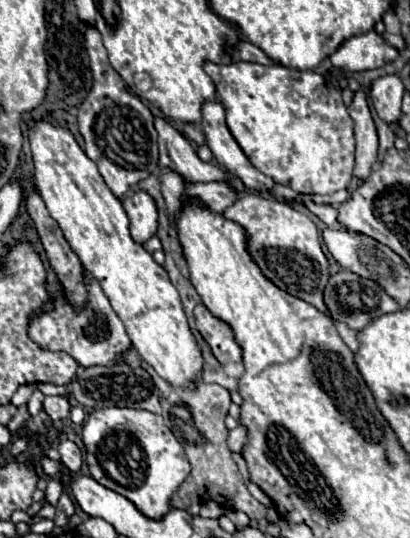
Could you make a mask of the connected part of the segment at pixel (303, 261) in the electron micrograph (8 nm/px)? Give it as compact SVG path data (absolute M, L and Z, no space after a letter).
M250 192L238 194L240 198L224 212L224 216L246 228L250 236L248 250L256 264L264 270L266 278L270 278L288 294L302 298L304 302L316 306L320 312L330 316L322 296L324 286L328 284L328 260L322 252L320 234L314 222L306 214L294 210L288 202L268 200Z

